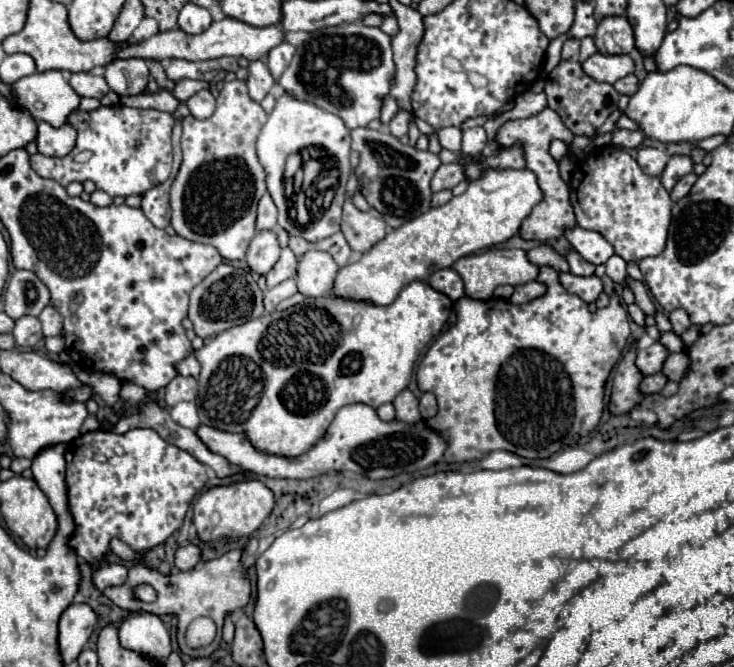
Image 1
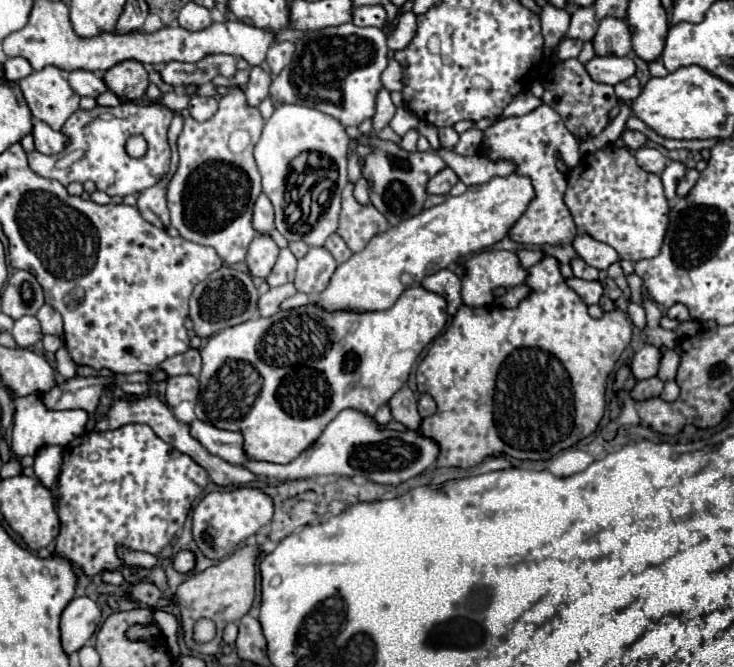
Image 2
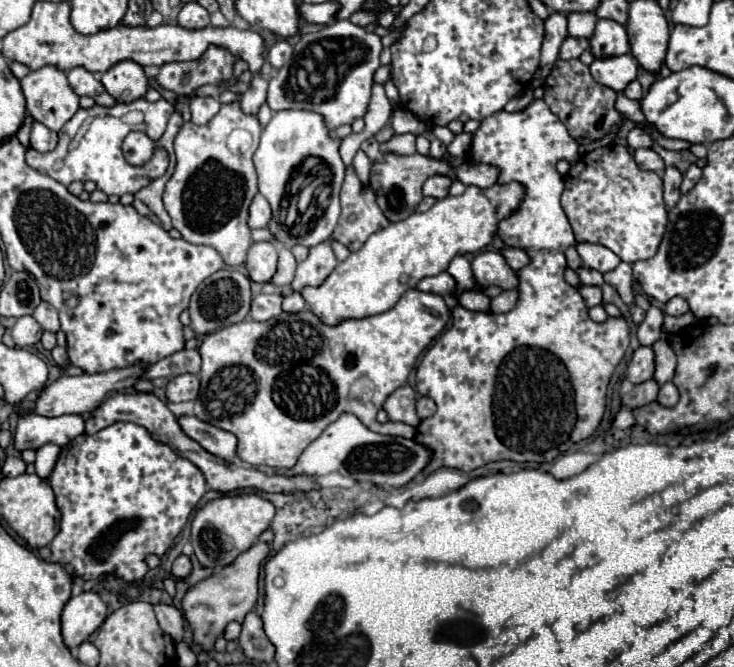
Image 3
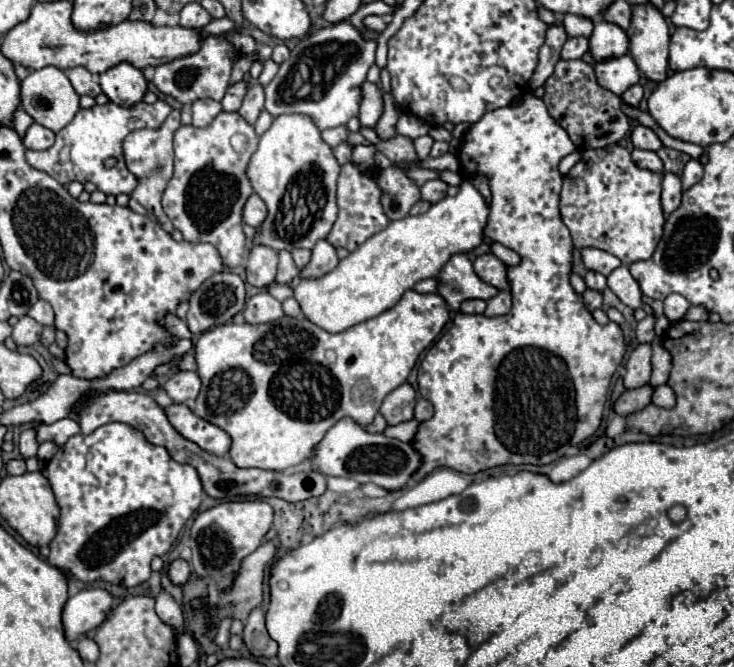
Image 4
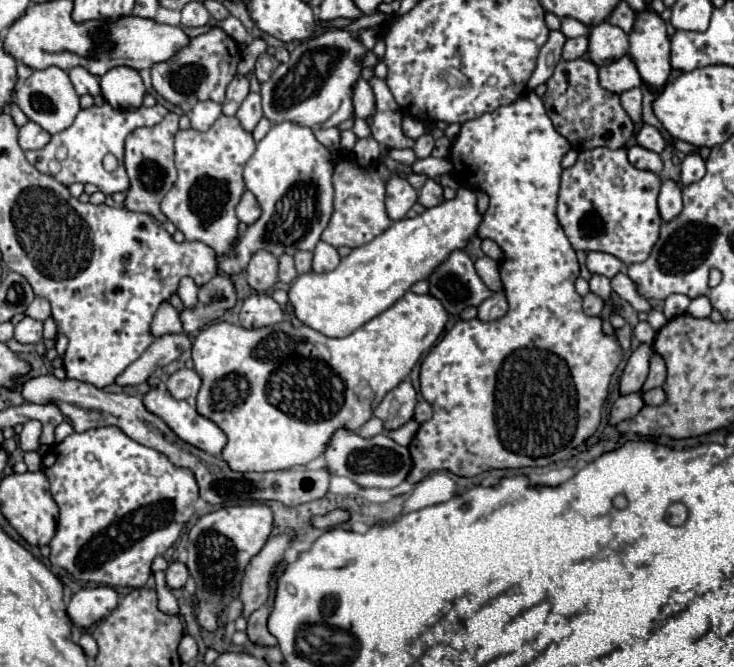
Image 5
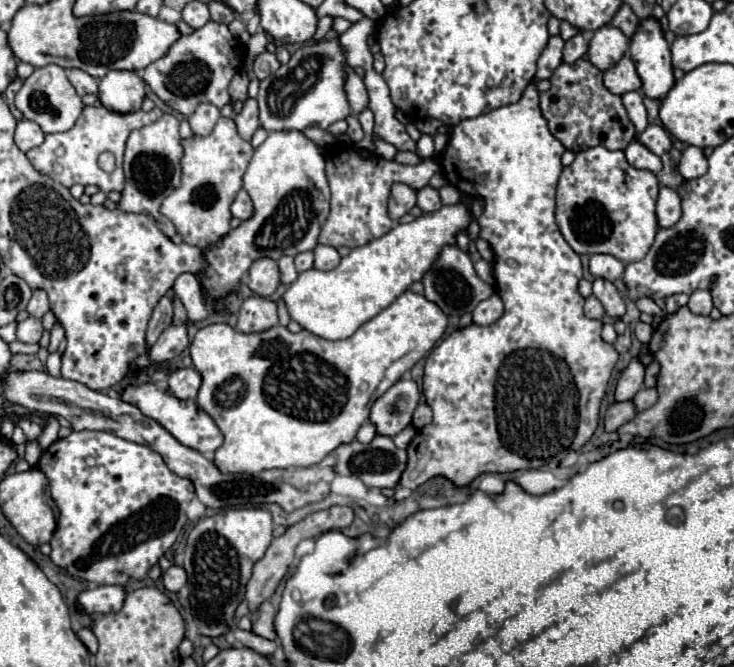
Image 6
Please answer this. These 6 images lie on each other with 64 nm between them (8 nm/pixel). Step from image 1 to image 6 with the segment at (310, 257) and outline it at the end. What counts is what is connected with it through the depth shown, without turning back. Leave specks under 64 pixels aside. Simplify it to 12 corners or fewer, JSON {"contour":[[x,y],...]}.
{"contour":[[318,244],[314,248],[314,268],[332,270],[340,262],[336,248]]}

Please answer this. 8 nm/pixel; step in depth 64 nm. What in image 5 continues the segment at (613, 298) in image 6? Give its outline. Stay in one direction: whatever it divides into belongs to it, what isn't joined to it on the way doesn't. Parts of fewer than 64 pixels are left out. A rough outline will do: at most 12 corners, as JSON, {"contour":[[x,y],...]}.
{"contour":[[592,274],[590,290],[602,300],[612,294],[610,280]]}

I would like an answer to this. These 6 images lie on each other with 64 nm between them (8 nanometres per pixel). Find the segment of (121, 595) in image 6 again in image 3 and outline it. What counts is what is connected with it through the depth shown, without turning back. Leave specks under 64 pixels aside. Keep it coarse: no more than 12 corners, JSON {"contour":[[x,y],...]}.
{"contour":[[96,592],[72,596],[62,610],[68,648],[80,646],[104,622]]}

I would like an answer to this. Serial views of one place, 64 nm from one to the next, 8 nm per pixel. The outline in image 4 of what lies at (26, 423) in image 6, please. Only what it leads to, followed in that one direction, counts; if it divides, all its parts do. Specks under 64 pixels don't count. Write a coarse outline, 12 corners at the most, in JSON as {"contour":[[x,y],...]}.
{"contour":[[22,430],[20,452],[24,458],[34,458],[38,450],[34,430]]}

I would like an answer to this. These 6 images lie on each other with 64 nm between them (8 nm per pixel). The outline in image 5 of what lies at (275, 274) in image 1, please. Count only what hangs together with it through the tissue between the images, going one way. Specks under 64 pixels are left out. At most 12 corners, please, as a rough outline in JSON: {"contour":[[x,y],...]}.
{"contour":[[290,254],[280,256],[278,280],[290,284],[298,274]]}

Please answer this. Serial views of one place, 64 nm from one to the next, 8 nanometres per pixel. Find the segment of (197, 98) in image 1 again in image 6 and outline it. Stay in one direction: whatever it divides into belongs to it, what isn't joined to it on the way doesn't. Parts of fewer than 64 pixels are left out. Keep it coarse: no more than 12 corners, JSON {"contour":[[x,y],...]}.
{"contour":[[200,104],[188,118],[194,134],[208,136],[220,108]]}

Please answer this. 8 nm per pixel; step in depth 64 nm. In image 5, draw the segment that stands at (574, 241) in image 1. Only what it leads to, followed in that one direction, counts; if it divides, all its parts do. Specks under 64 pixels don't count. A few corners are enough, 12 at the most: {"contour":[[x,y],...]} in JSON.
{"contour":[[588,252],[586,266],[592,274],[612,278],[624,268],[616,256]]}

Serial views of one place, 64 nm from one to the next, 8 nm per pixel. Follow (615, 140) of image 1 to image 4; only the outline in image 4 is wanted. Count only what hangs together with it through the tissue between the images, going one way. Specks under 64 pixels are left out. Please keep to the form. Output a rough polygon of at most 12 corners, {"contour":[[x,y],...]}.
{"contour":[[650,128],[632,130],[634,148],[658,150],[662,142]]}

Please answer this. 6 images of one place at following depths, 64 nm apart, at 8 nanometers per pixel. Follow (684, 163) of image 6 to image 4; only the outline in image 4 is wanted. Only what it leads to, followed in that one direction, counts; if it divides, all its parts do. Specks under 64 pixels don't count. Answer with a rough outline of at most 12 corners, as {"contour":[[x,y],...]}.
{"contour":[[690,160],[682,174],[682,190],[702,178],[702,164]]}

